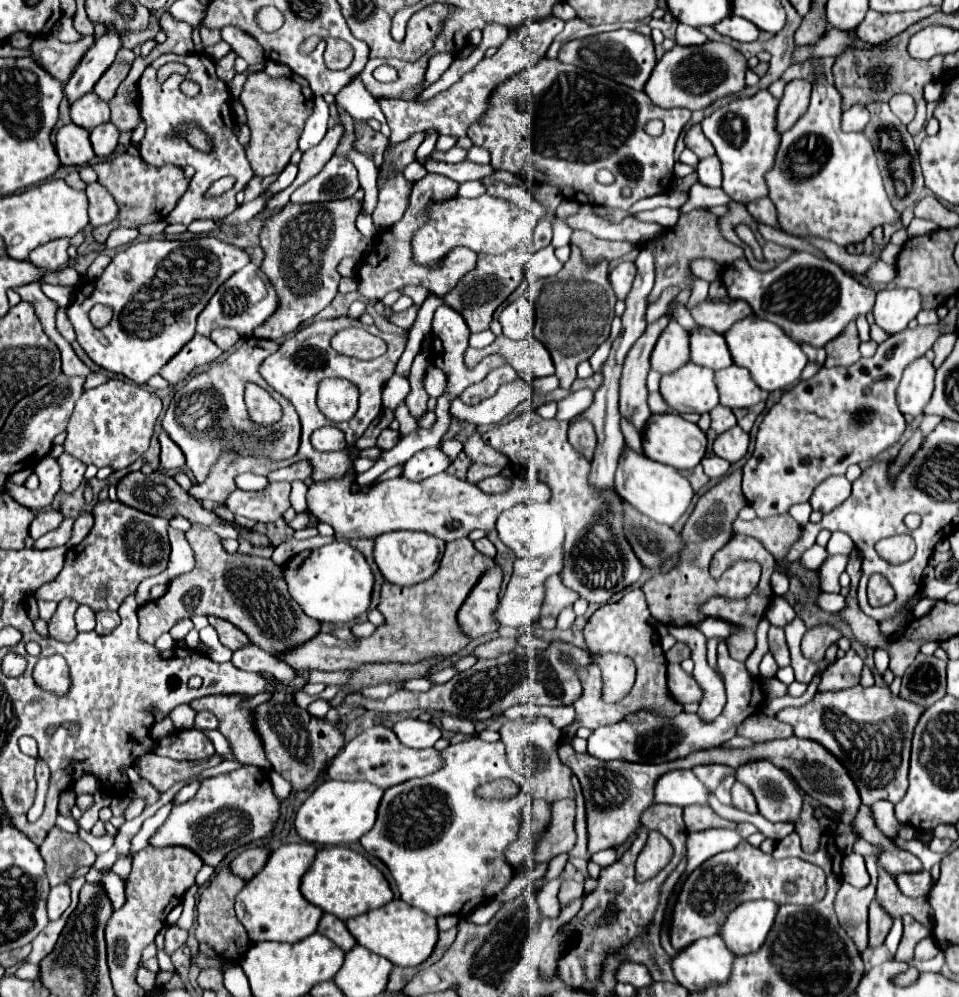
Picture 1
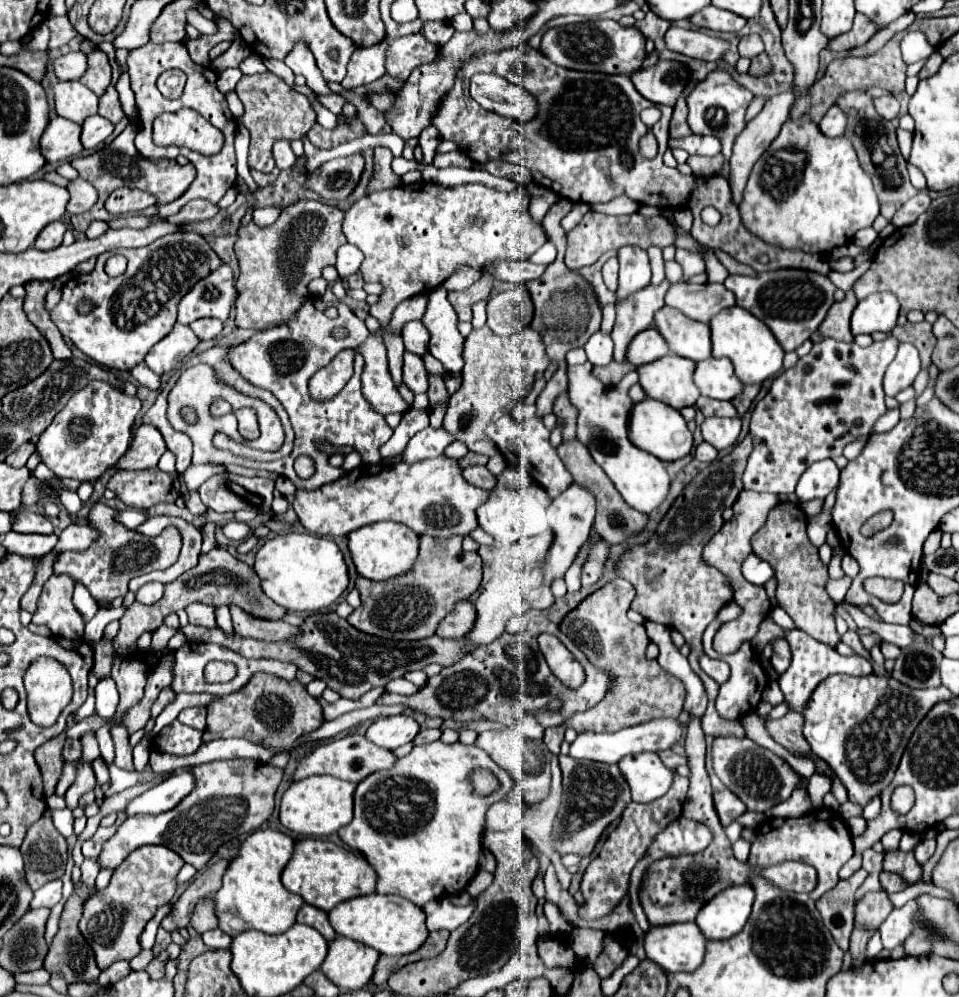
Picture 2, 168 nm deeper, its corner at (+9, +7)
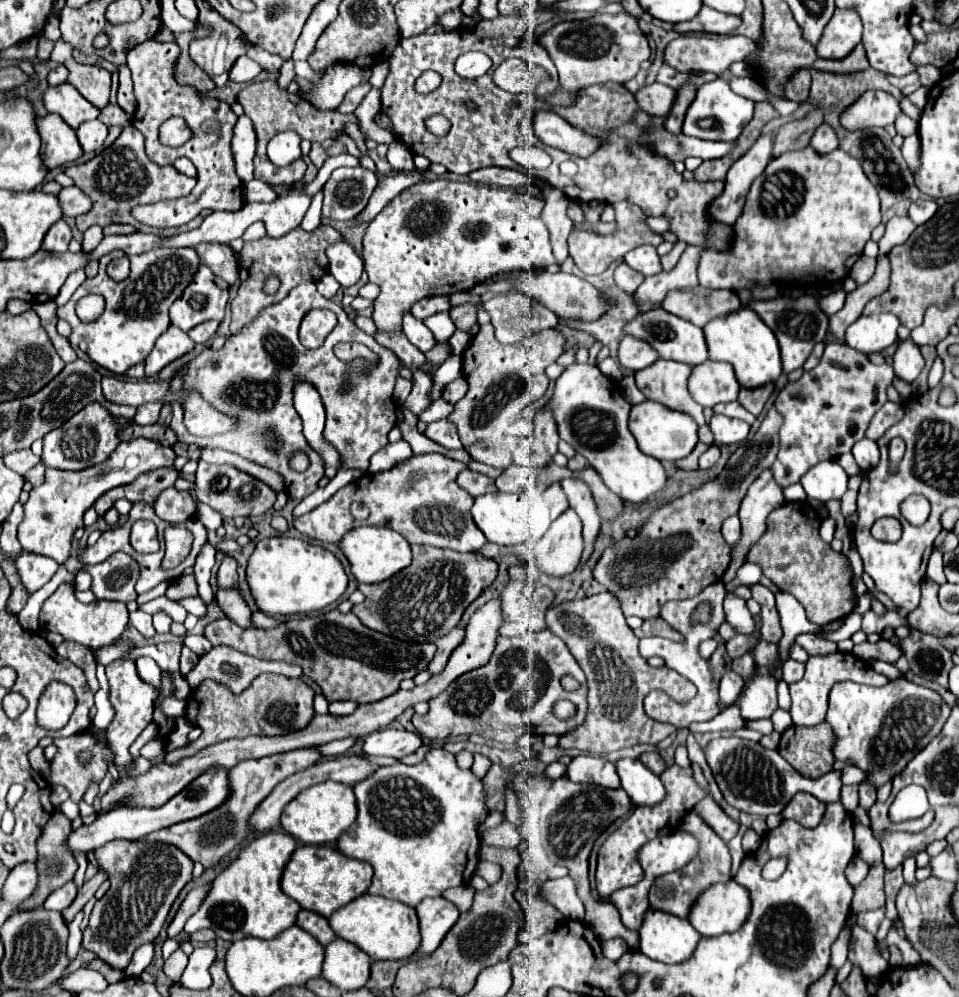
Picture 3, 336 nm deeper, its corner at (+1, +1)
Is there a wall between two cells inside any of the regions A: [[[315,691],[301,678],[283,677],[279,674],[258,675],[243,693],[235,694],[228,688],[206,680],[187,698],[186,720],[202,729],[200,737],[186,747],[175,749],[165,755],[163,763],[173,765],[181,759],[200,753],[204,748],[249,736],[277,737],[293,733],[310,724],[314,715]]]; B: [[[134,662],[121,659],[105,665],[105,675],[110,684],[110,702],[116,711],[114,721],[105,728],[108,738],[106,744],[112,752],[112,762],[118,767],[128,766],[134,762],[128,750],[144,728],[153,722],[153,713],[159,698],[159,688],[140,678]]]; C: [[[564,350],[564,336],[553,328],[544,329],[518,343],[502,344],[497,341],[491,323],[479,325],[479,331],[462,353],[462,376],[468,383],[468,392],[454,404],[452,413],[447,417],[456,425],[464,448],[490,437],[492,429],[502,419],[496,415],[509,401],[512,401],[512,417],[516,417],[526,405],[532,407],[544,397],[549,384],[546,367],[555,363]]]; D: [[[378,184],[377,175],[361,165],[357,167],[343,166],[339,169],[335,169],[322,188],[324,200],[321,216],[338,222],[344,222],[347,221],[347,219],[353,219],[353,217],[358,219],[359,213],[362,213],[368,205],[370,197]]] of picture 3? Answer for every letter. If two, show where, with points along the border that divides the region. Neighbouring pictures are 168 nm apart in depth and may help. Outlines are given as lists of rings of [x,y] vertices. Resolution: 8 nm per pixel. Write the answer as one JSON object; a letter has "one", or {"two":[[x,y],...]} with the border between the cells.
{"A":"one","B":"one","C":"one","D":"one"}

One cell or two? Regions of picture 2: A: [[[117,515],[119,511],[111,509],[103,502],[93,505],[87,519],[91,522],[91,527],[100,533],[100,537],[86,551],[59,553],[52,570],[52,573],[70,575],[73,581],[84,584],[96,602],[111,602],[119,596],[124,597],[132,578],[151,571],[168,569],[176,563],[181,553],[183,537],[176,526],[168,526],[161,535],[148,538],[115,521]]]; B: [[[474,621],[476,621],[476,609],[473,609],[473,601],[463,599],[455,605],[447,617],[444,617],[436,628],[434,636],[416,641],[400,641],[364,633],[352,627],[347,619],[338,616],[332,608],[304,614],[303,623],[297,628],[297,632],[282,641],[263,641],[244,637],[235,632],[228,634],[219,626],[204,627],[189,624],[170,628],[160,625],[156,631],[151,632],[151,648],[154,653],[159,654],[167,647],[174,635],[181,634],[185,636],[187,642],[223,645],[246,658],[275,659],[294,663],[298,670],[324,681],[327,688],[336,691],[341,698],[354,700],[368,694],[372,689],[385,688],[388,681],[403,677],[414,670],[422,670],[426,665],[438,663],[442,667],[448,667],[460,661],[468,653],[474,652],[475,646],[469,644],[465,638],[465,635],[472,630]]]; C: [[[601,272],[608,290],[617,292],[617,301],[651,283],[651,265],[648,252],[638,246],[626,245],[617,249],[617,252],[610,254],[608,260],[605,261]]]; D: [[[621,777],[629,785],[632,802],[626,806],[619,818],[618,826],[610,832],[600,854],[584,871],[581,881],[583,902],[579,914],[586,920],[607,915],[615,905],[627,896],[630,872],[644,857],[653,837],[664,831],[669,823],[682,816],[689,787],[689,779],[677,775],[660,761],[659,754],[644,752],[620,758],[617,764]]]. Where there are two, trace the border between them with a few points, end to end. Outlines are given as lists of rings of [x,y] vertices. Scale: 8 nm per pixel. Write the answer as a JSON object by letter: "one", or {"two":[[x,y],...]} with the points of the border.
{"A":"one","B":{"two":[[435,635],[441,638],[464,638]]},"C":{"two":[[615,254],[618,262],[617,291]]},"D":{"two":[[675,773],[669,789],[661,796],[649,802],[632,802]]}}

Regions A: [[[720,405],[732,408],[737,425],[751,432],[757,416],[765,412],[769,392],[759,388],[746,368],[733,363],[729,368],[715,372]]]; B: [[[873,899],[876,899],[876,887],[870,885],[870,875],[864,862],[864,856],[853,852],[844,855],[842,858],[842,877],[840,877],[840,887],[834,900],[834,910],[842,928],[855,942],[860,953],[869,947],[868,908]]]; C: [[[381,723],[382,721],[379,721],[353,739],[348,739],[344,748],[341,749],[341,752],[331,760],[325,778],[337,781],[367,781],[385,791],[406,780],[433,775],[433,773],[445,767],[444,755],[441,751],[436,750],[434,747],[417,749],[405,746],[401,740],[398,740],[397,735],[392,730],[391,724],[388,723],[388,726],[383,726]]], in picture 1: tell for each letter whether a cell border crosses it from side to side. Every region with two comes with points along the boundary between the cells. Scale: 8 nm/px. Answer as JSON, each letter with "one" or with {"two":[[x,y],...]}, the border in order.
{"A":{"two":[[764,403],[761,401],[748,407],[732,409]]},"B":{"two":[[843,876],[846,881],[854,886],[869,885]]},"C":"one"}

